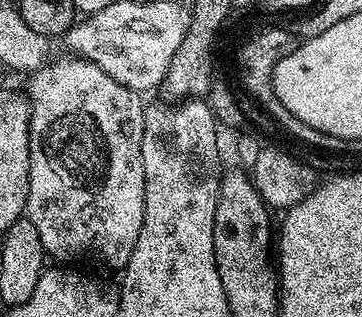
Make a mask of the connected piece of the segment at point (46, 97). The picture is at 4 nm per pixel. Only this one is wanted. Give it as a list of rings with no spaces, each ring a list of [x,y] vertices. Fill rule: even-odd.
[[[62,55],[62,58],[51,60],[49,65],[43,65],[42,68],[29,74],[30,89],[28,88],[28,100],[30,102],[30,174],[28,175],[28,199],[26,200],[25,216],[36,227],[36,231],[40,231],[40,243],[42,244],[43,254],[47,258],[55,257],[55,262],[65,263],[70,267],[86,267],[82,265],[91,265],[94,269],[118,269],[125,270],[128,259],[132,259],[132,251],[136,247],[136,239],[140,239],[140,227],[144,223],[144,159],[142,158],[142,140],[144,139],[144,101],[134,90],[124,87],[120,83],[116,83],[116,79],[112,79],[112,75],[108,75],[105,71],[100,71],[100,67],[96,67],[96,63],[86,61],[82,57],[73,55]]]

